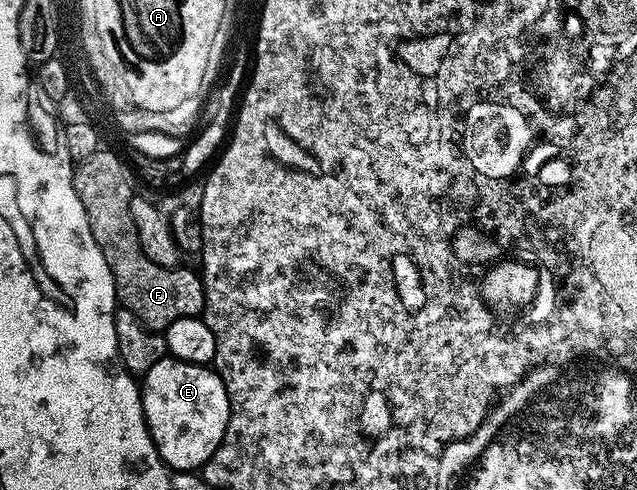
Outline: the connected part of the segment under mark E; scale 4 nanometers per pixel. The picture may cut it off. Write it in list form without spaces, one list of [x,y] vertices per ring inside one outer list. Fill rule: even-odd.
[[[164,358],[141,377],[141,395],[147,429],[168,468],[190,473],[202,469],[221,446],[231,413],[229,394],[218,372],[201,364]]]

